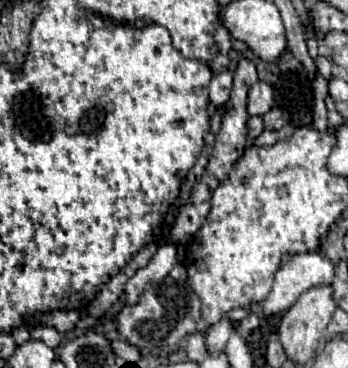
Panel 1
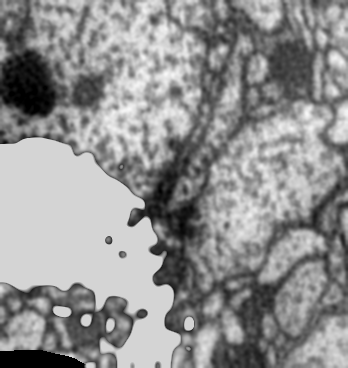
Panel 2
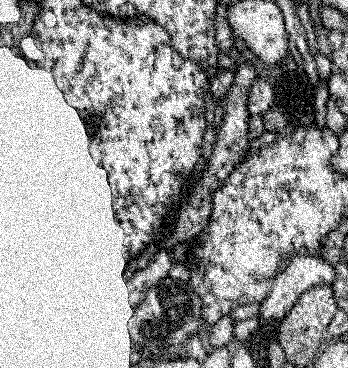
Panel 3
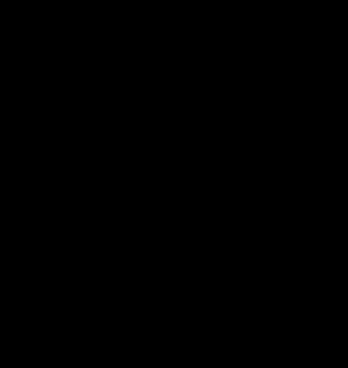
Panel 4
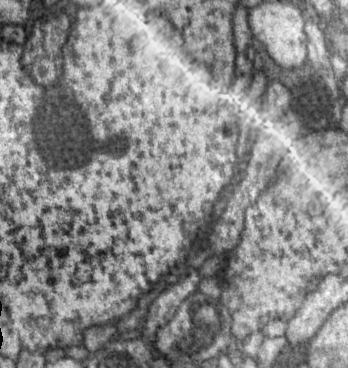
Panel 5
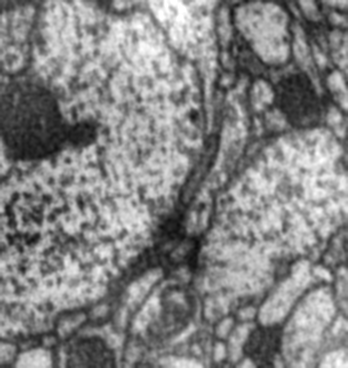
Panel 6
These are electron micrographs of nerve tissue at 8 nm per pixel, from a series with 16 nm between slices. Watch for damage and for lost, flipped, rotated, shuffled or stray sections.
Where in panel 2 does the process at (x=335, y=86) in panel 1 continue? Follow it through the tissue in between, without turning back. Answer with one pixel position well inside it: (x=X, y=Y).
(x=337, y=64)

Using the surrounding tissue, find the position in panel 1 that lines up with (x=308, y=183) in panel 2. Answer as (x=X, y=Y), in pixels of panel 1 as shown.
(x=313, y=211)

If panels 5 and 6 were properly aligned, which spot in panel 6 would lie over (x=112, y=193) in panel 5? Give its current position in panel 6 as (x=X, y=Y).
(x=81, y=179)

